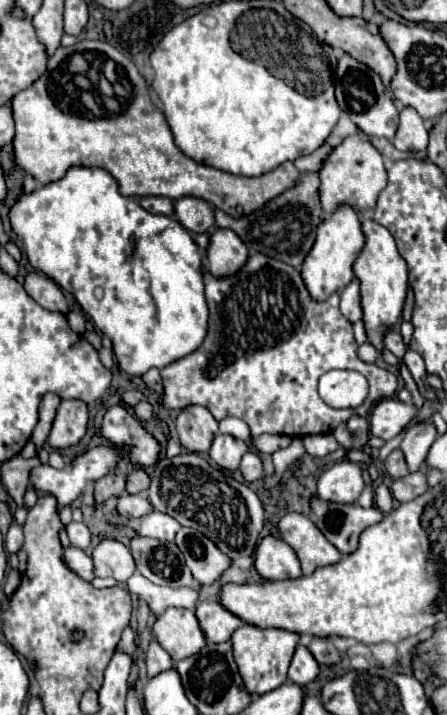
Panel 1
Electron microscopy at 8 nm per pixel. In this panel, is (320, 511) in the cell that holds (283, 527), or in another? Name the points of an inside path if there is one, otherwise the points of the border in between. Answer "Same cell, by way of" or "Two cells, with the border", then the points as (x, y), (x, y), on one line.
Two cells, with the border (309, 516), (315, 523), (315, 526), (321, 530), (323, 536), (339, 550), (342, 557)

